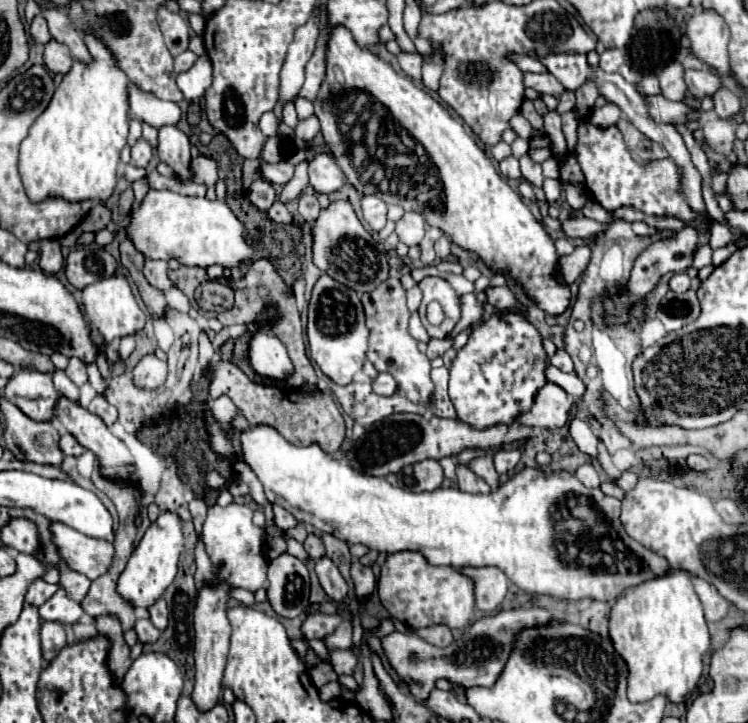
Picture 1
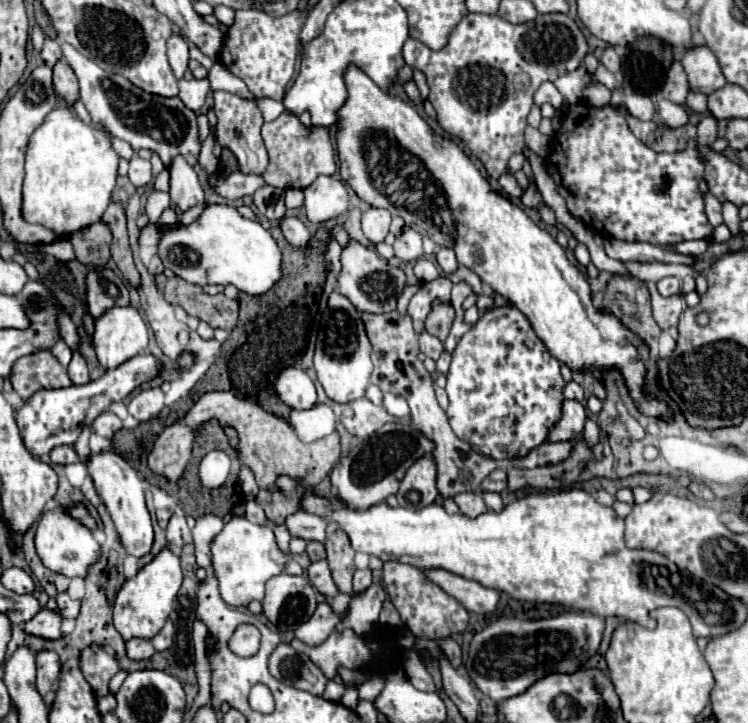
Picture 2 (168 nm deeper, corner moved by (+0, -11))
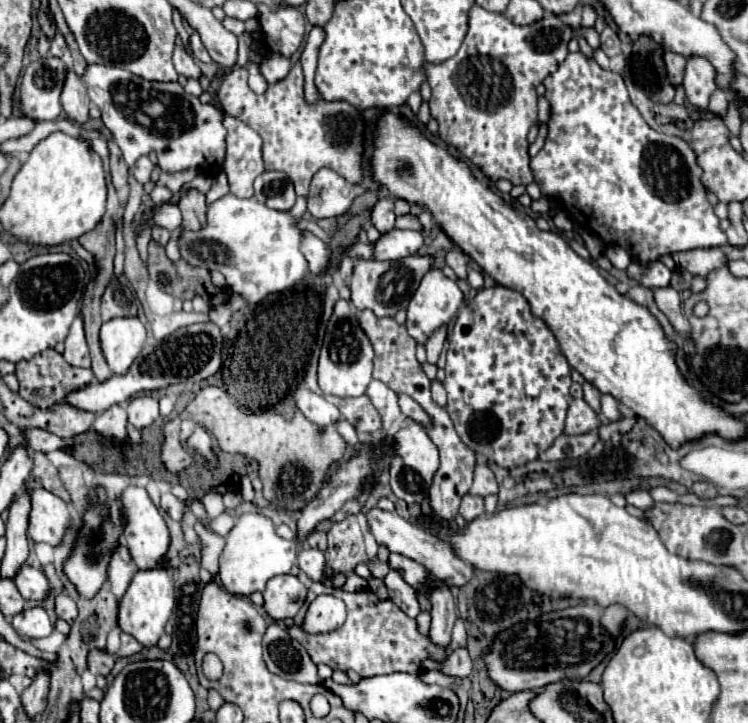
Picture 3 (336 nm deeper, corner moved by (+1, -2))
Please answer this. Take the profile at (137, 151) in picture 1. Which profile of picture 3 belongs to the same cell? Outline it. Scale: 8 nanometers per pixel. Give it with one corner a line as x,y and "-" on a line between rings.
140,157
136,161
136,165
132,167
132,175
136,177
138,183
148,183
150,181
150,175
152,175
152,169
154,169
154,163
148,159
148,157

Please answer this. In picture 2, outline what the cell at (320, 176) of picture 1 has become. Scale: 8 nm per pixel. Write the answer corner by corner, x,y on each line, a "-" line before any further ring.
319,176
305,190
305,208
311,222
325,222
341,216
349,208
349,196
343,182
335,176

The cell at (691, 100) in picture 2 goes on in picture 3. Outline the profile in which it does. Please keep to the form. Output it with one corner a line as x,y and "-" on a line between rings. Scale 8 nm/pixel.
716,89
714,95
710,97
708,111
714,111
714,115
718,115
718,117
726,115
726,111
728,111
728,95
722,89

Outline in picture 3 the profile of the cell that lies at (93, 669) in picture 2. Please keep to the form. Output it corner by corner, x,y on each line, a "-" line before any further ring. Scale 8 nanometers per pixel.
94,649
94,651
90,651
90,655
88,655
88,669
90,669
94,675
108,675
108,673
112,671
112,667
114,667
114,661
116,661
114,655
110,655
110,653
106,653
106,651

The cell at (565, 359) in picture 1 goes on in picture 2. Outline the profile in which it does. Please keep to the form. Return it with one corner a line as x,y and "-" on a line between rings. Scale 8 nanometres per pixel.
565,382
565,386
563,386
563,396
565,398
573,398
573,400
581,400
584,399
584,390
577,382

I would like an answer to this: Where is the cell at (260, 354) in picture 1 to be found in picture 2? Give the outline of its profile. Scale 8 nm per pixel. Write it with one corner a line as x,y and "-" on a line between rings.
283,368
273,380
275,394
289,406
289,408
311,408
317,402
315,386
311,378
301,368

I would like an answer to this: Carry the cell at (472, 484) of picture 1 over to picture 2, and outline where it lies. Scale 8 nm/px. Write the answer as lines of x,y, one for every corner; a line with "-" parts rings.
463,492
463,494
457,494
455,496
455,502
457,502
459,510
463,514
471,516
471,518
487,512
487,506
485,506
485,502
483,502
483,498
481,498
479,492

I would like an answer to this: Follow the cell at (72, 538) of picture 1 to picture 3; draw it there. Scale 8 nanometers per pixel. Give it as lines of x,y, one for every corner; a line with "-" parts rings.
32,487
32,511
28,513
28,537
36,543
48,543
56,547
68,527
68,505
46,491
44,487

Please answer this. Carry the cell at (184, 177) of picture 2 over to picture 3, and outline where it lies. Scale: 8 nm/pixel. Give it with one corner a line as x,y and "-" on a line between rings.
190,189
182,201
180,201
180,211
182,211
182,227
186,231
200,231
200,227
204,227
206,223
206,199
202,193
198,193
196,189

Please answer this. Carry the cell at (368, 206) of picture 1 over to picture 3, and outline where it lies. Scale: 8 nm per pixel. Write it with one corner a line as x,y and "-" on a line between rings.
382,197
374,209
372,209
372,225
380,231
380,233
388,233
394,229
394,201
390,197

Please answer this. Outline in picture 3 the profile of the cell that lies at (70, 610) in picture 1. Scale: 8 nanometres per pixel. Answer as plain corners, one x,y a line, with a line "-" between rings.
32,607
32,609
24,609
20,615
16,615
12,619
12,627
18,635
36,641
42,637
48,637
54,627
46,615
46,611
42,607

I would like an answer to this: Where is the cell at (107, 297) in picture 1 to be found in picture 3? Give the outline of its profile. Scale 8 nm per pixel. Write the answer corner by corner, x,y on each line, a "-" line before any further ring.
118,317
118,319
104,323
102,329
100,329
102,351
104,351
104,357
106,357
114,375
128,373
128,367
134,363
134,359
142,351
144,341
146,341
146,327
140,323
138,317

